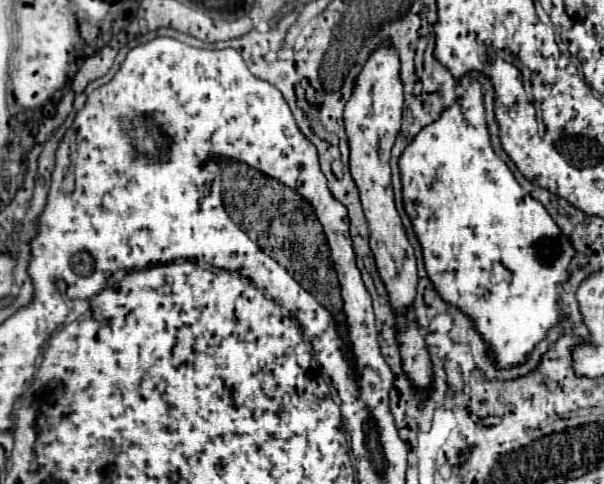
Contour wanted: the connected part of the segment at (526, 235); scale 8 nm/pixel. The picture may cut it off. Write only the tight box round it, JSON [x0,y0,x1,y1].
[399,79,575,369]

